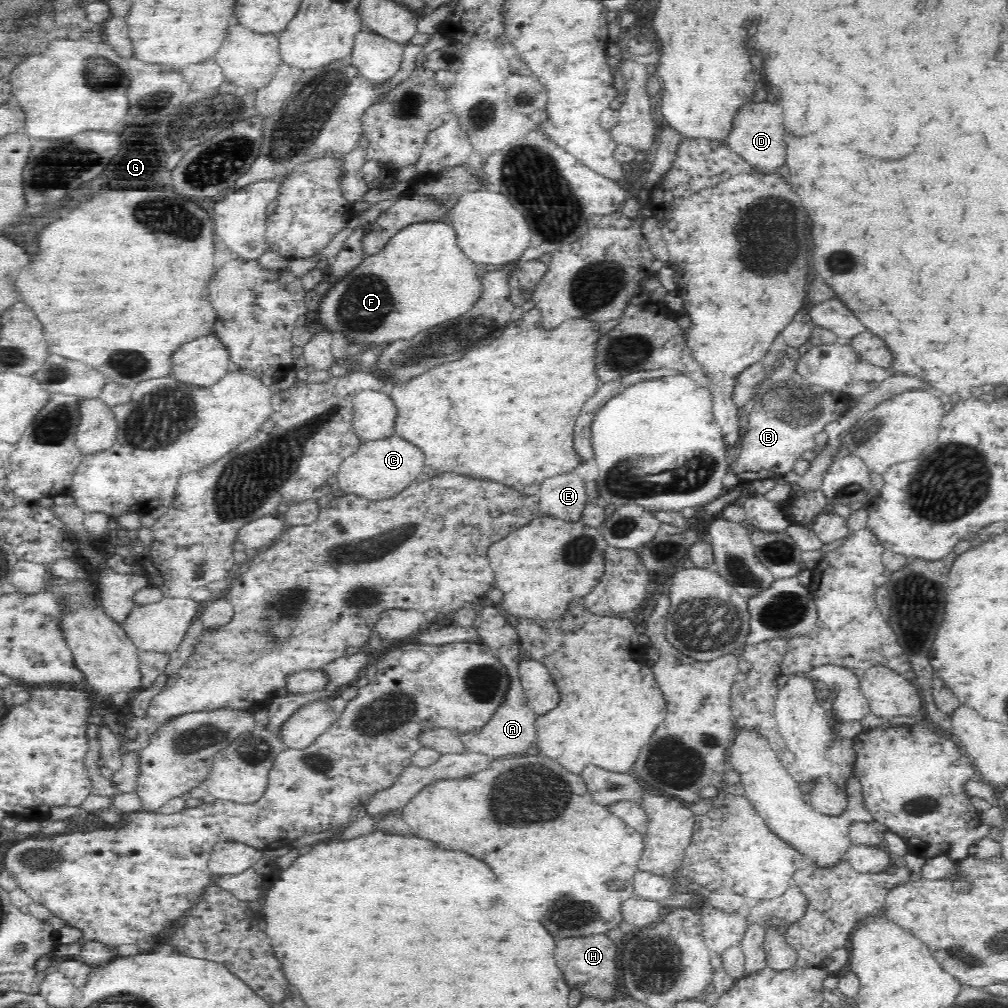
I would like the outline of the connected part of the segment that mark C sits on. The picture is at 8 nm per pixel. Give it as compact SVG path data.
M394 432L390 436L361 440L356 451L350 453L339 465L338 472L332 483L335 493L354 493L370 500L388 498L400 492L408 484L420 479L424 466L424 456L420 448Z

